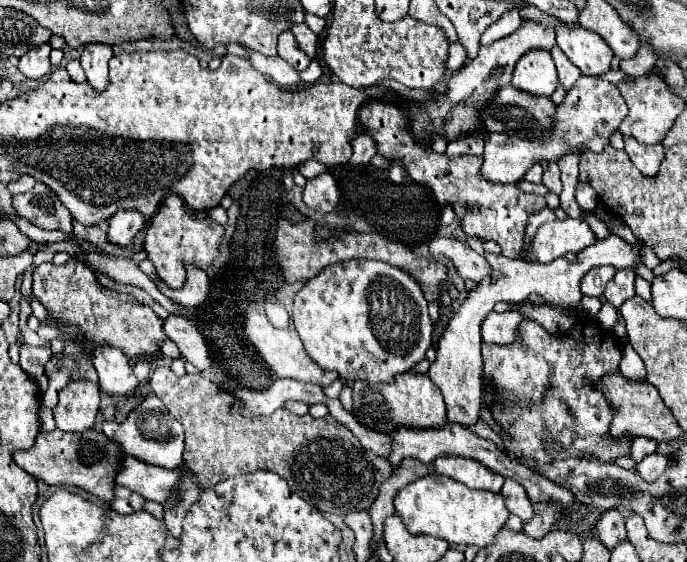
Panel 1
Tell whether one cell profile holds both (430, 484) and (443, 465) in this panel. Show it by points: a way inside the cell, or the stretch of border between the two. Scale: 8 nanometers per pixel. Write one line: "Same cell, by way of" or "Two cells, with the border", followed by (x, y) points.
Two cells, with the border (434, 472), (463, 483), (469, 489), (500, 493)

